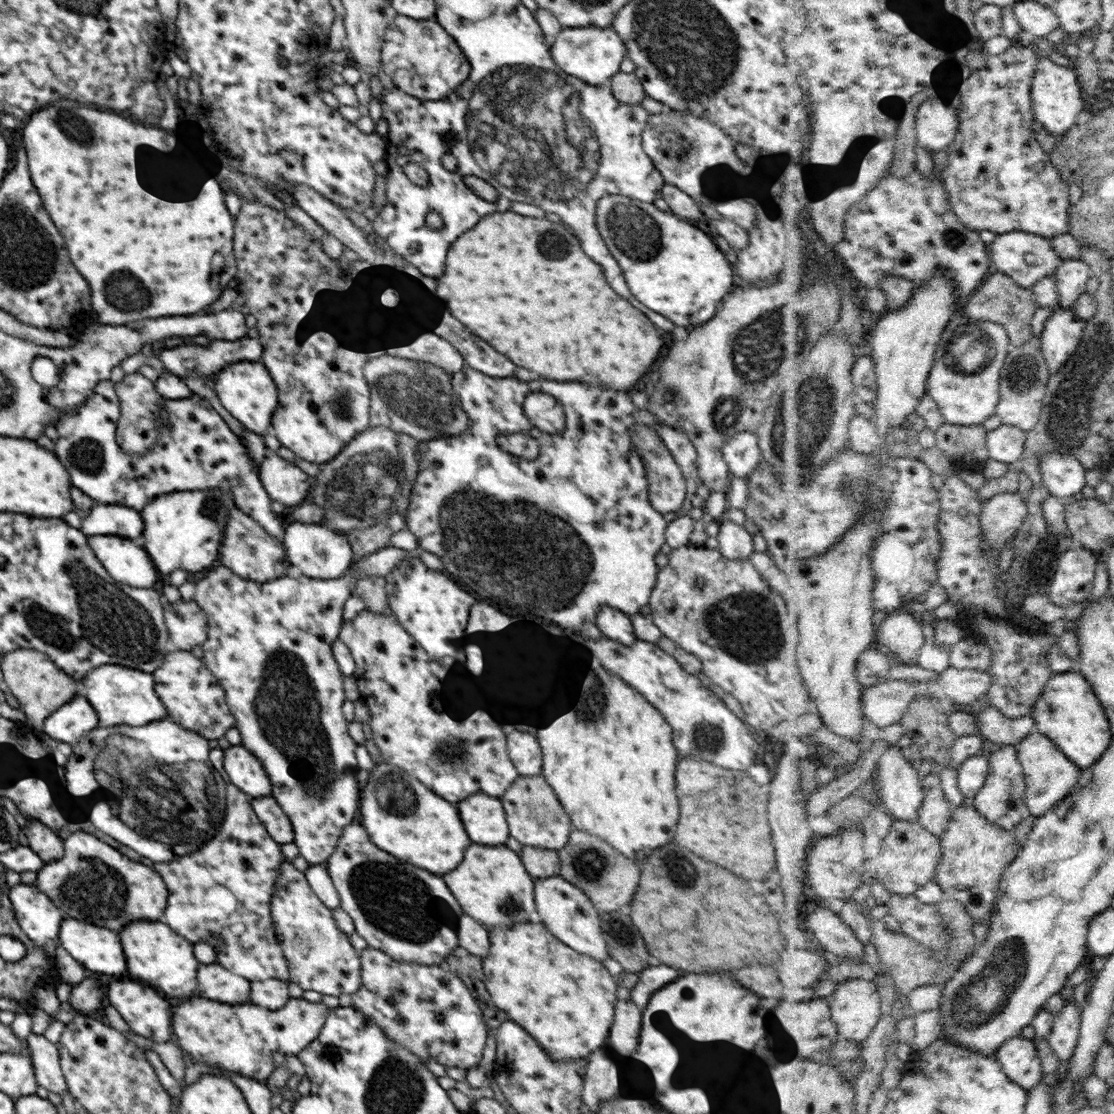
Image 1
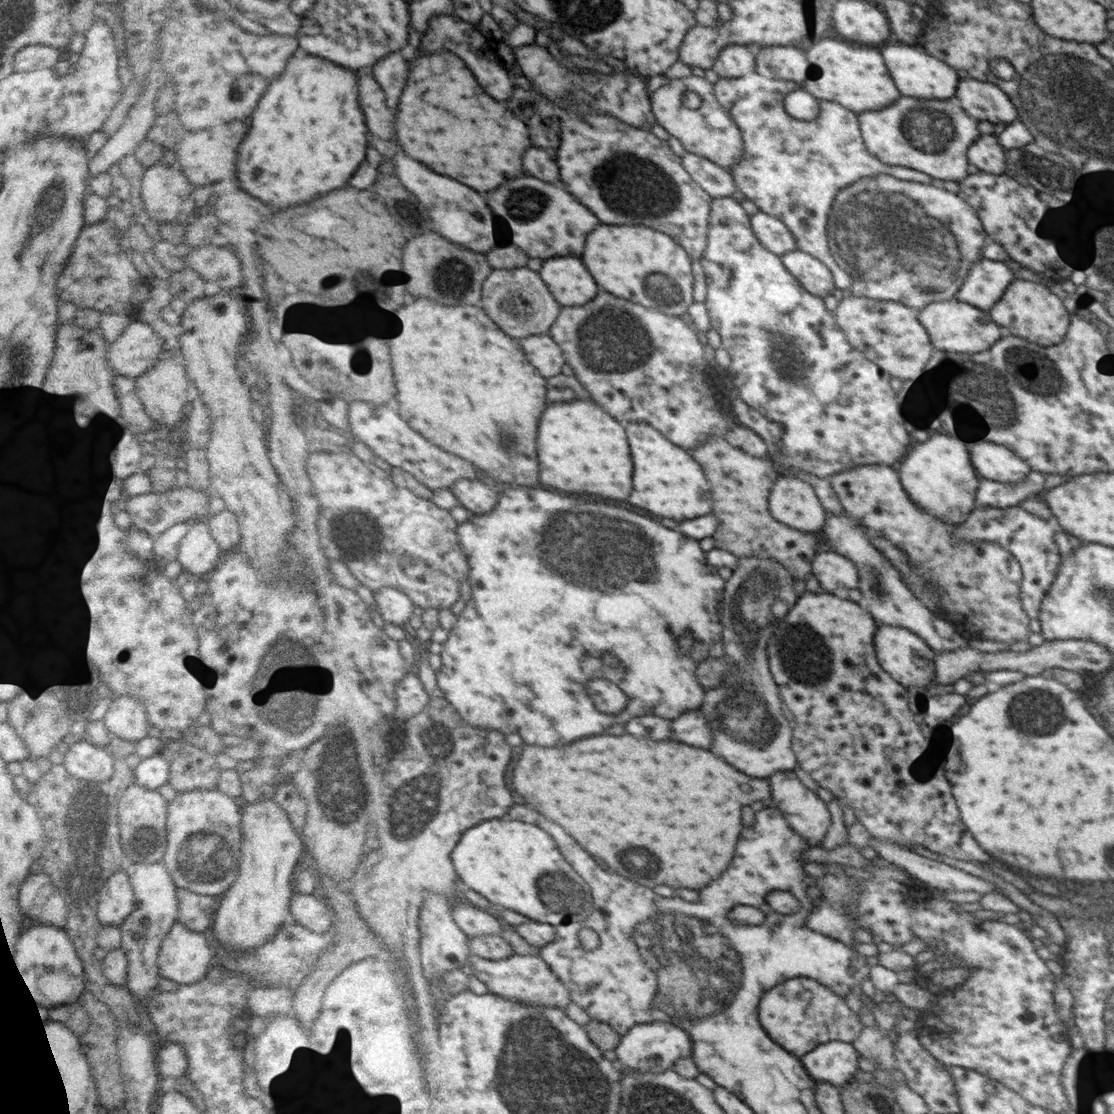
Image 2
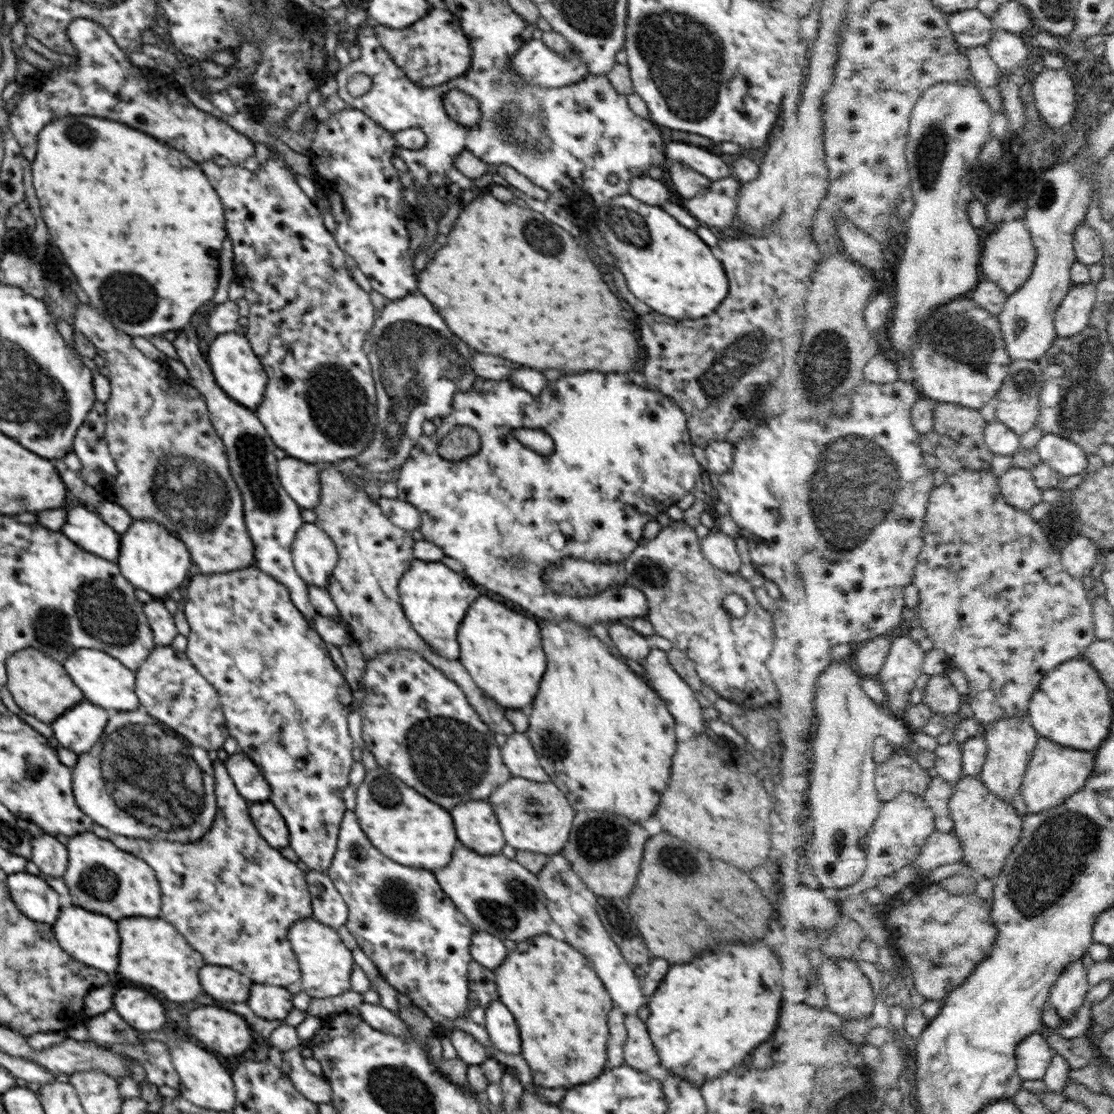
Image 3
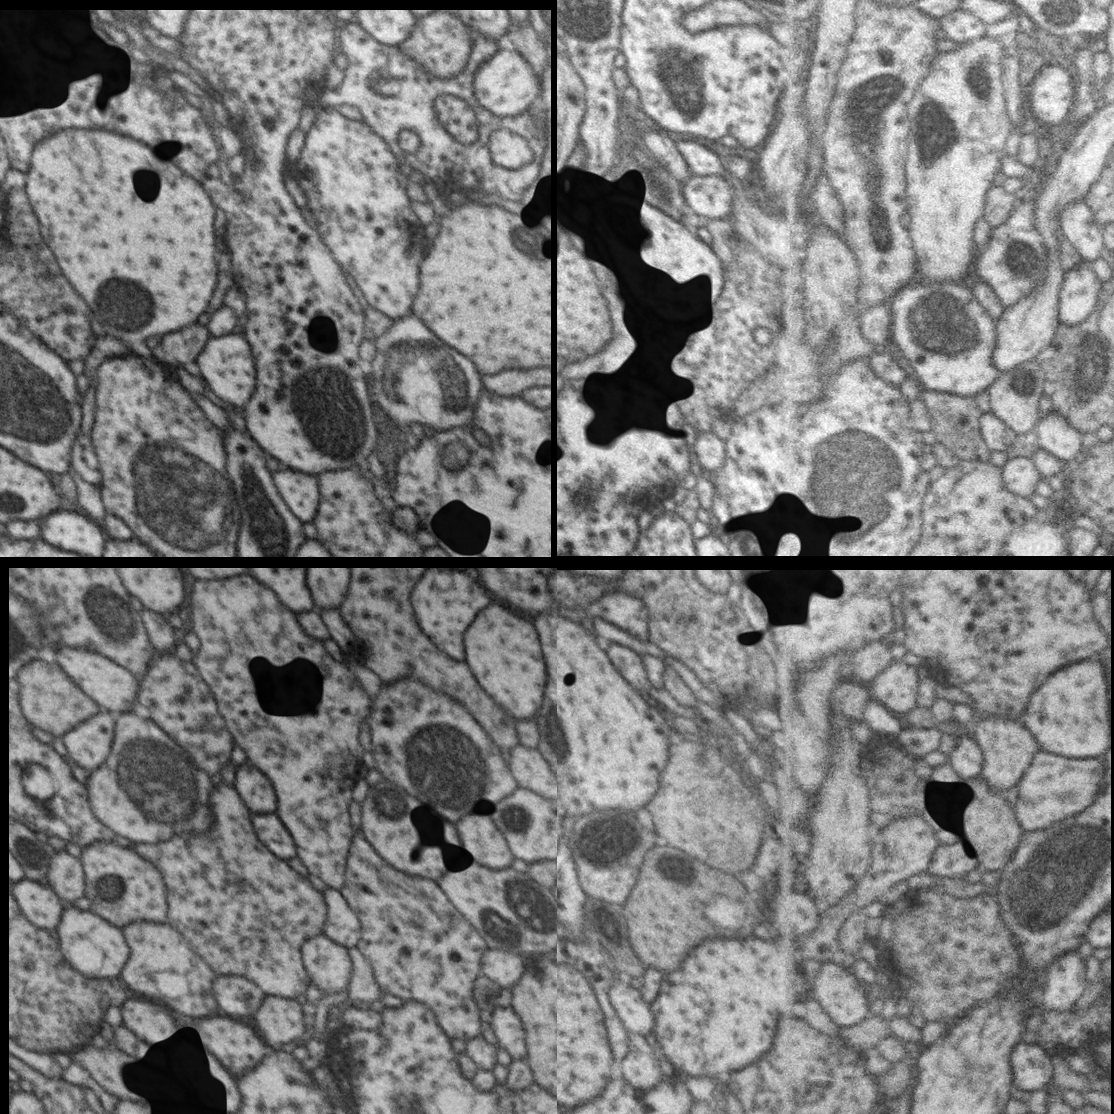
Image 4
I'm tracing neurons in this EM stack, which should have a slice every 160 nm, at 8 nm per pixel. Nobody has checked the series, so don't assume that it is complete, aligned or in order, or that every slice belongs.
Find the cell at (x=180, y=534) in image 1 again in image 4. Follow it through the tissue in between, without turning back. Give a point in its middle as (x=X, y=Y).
(x=149, y=572)

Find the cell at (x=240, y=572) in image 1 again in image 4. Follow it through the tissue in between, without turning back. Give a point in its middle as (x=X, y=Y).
(x=163, y=463)

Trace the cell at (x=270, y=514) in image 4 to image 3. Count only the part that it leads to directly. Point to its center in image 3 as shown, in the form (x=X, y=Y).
(x=272, y=518)

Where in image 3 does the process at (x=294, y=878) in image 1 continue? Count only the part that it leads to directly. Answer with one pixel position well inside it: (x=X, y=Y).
(x=326, y=964)

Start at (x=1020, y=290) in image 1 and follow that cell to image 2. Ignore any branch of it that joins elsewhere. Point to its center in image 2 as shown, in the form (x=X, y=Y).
(x=194, y=913)

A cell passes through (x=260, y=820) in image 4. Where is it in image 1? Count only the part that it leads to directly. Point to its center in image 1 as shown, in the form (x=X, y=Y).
(x=272, y=817)

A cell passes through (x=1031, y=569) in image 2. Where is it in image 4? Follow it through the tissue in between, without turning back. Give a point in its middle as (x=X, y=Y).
(x=84, y=460)

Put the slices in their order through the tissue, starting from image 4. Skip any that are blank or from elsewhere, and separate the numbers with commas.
4, 3, 2, 1

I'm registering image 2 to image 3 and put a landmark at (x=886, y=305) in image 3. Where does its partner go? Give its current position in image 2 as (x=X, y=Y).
(x=295, y=878)

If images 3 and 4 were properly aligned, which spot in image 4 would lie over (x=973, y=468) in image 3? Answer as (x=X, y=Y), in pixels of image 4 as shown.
(x=973, y=466)

